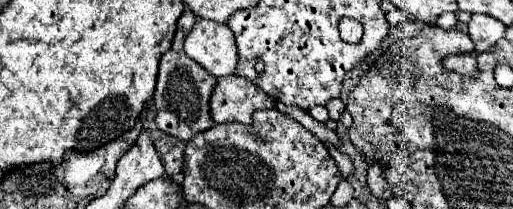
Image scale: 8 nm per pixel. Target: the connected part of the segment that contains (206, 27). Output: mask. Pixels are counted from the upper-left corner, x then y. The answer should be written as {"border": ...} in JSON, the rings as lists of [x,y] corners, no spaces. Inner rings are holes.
{"border":[[[196,20],[196,26],[184,40],[184,52],[214,78],[232,74],[238,64],[238,48],[232,30],[212,20]]]}

